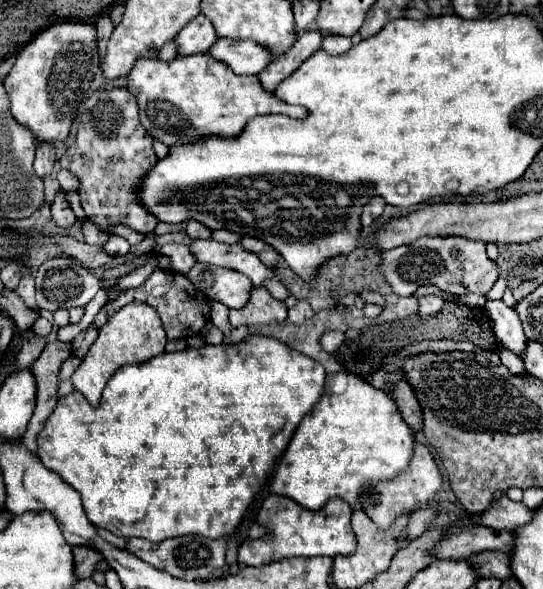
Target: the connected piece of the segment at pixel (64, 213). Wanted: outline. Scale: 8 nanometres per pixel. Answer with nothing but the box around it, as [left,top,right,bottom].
[50,189,76,227]

